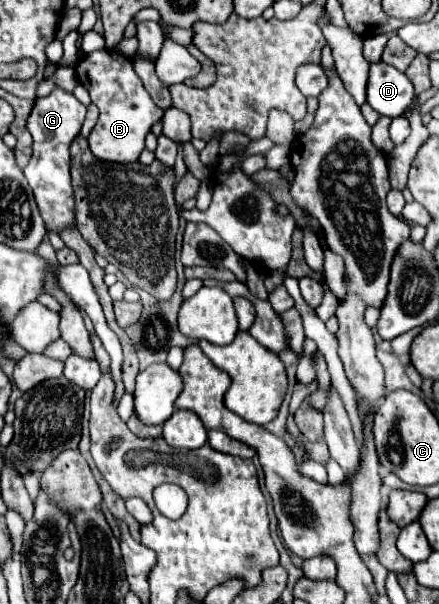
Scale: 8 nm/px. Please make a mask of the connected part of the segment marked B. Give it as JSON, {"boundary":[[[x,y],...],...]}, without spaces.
{"boundary":[[[100,49],[84,55],[76,65],[78,81],[88,89],[92,103],[100,109],[100,117],[92,133],[88,135],[88,145],[94,157],[110,163],[134,163],[144,149],[144,139],[154,125],[160,121],[164,111],[150,99],[140,77],[132,67],[132,59],[120,55],[114,49]]]}

